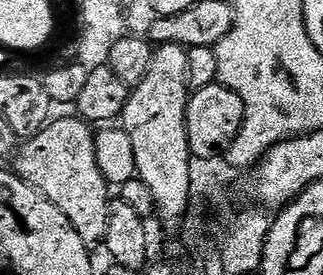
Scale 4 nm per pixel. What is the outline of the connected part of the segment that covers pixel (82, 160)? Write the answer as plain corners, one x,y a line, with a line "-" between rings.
80,117
72,118
54,118
36,135
37,167
45,171
43,194
75,225
85,246
93,249
107,237
111,184
99,169
94,128

